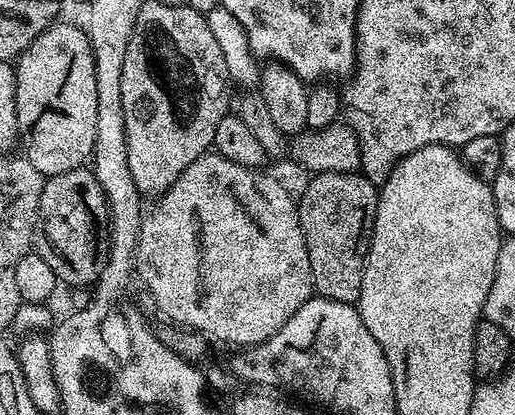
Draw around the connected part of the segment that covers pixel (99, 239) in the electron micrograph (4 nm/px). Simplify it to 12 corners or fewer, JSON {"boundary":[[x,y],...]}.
{"boundary":[[92,169],[48,175],[35,253],[66,287],[107,266],[109,203]]}

